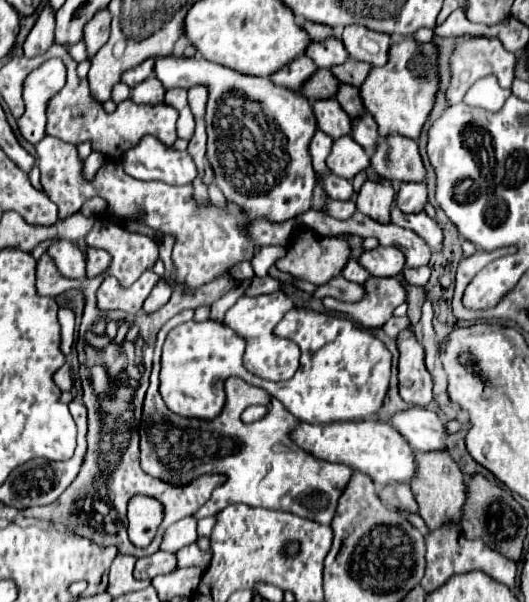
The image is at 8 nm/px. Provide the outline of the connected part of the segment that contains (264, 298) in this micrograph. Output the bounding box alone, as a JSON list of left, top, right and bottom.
[224,292,300,380]

